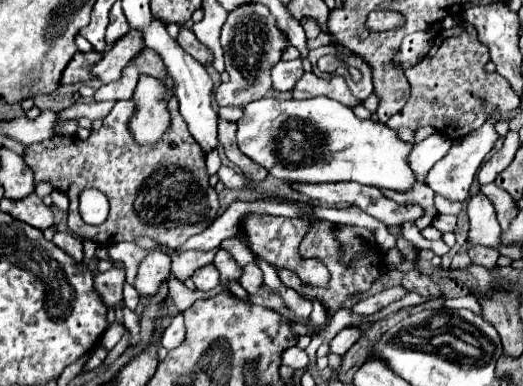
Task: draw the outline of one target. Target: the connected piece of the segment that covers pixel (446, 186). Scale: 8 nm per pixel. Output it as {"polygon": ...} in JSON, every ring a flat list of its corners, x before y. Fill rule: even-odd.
{"polygon":[[491,115,487,119,487,123,479,131,473,131,467,137,463,137,461,141,453,143,451,149,449,149,449,153,441,161,435,163,435,167,427,175,427,185,435,193,439,193,439,195,443,195,443,197,447,197,451,201,467,201,469,199,469,189,471,189,471,183,475,179,475,173,477,173,483,157,493,149,495,141,499,139,499,135,493,129,493,125,497,123,497,119,499,119,499,115]]}

